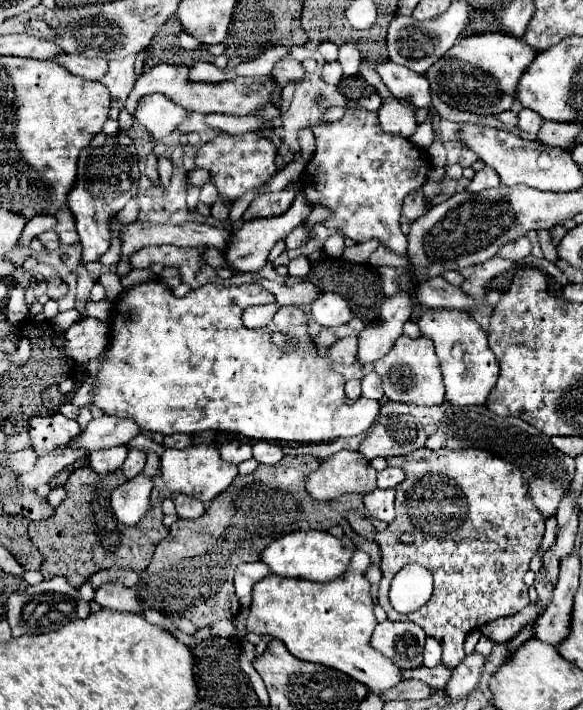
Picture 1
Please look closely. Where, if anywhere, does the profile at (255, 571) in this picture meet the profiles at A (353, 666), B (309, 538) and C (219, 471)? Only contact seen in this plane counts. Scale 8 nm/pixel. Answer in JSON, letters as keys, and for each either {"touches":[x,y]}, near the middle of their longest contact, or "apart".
{"A":{"touches":[254,587]},"B":{"touches":[267,565]},"C":"apart"}

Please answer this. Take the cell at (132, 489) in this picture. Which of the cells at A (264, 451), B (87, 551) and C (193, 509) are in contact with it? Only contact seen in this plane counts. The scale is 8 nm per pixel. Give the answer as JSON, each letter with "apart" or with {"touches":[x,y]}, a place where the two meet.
{"A":"apart","B":{"touches":[144,512]},"C":"apart"}

